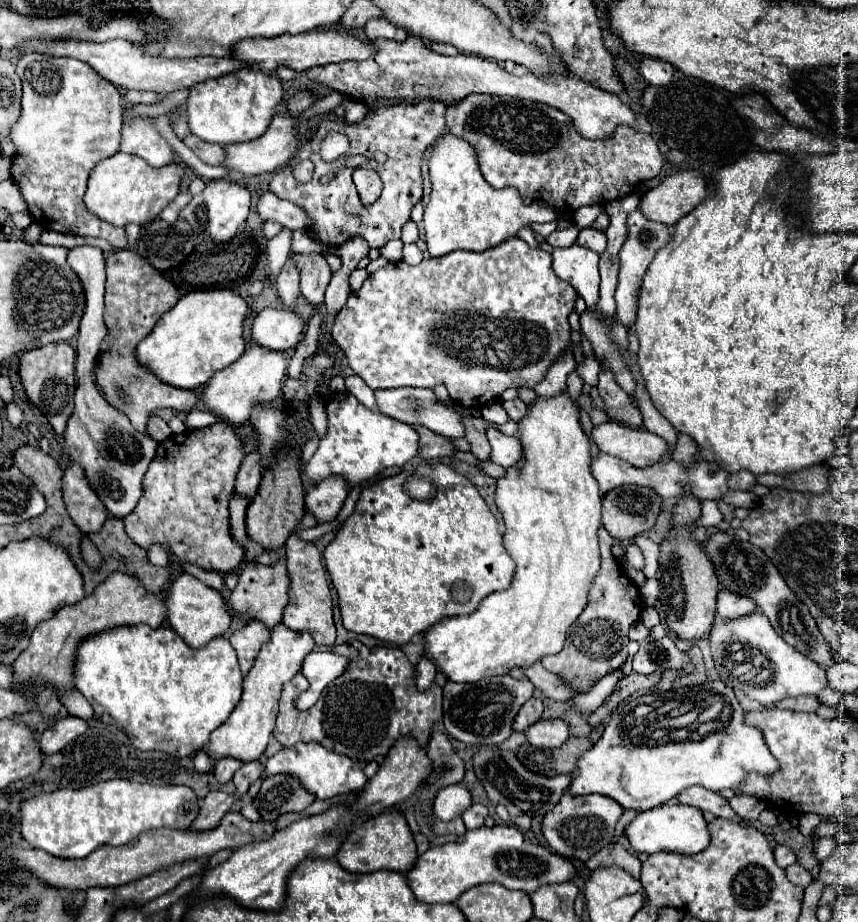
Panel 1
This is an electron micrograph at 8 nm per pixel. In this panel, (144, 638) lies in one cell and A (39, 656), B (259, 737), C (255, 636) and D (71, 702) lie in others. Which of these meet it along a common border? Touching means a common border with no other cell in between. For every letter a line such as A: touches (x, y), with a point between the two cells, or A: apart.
A: touches (102, 631)
B: touches (230, 713)
C: touches (236, 656)
D: touches (87, 701)

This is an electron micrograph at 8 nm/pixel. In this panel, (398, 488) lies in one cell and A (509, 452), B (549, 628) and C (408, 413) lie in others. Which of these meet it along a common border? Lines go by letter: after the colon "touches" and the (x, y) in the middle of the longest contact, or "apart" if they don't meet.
A: apart
B: touches (489, 594)
C: apart

